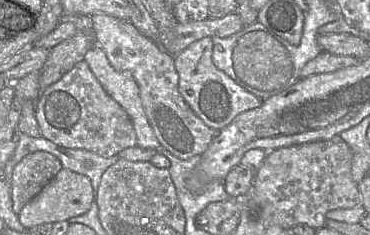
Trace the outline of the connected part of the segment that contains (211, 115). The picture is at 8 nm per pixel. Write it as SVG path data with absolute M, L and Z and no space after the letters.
M211 37L191 43L174 57L179 76L178 90L192 111L210 128L223 129L240 113L258 108L263 100L246 91L212 61Z

